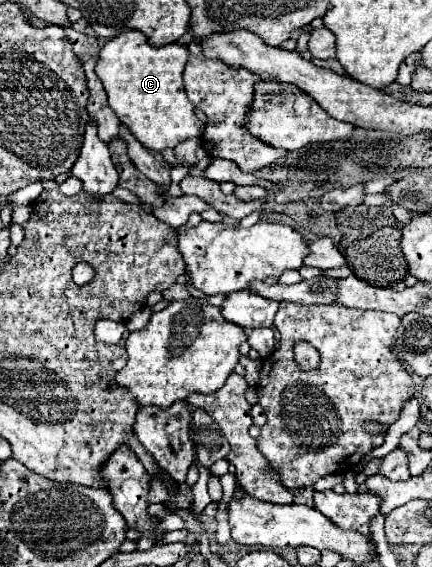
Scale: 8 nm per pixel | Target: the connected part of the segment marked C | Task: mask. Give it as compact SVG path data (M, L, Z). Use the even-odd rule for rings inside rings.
M125 29L99 51L95 73L109 95L109 107L151 151L161 153L163 149L175 149L185 139L203 135L205 125L195 117L195 109L183 87L187 61L189 49L185 45L167 43L163 47L153 47L145 35L135 29Z

